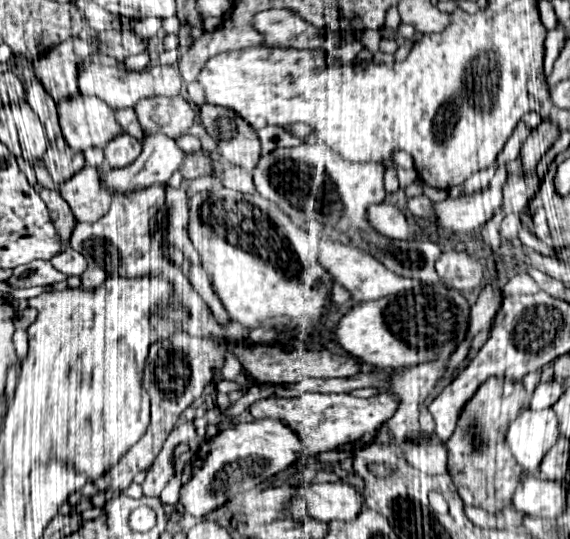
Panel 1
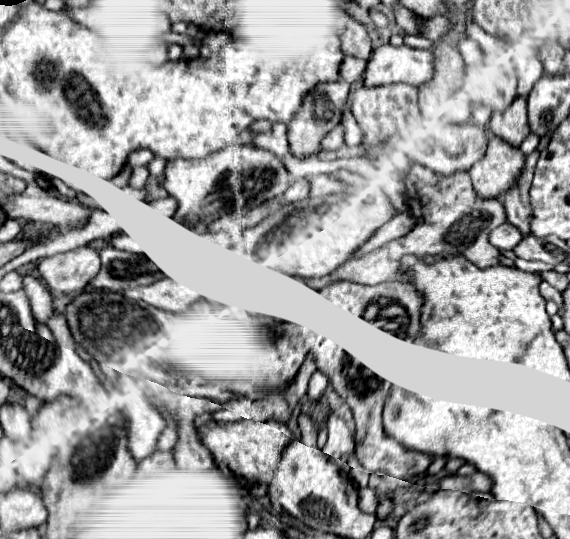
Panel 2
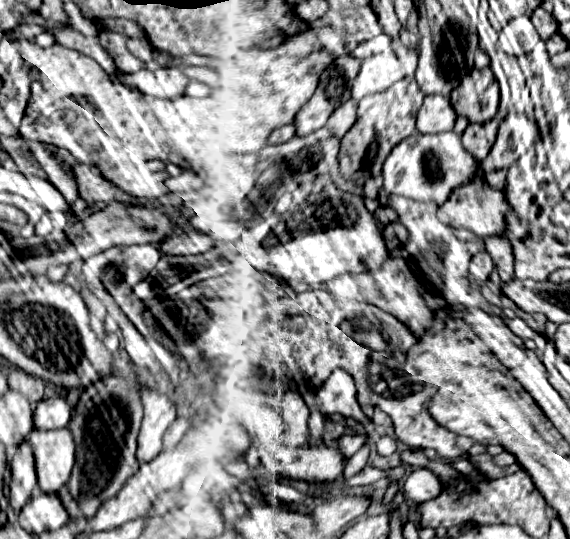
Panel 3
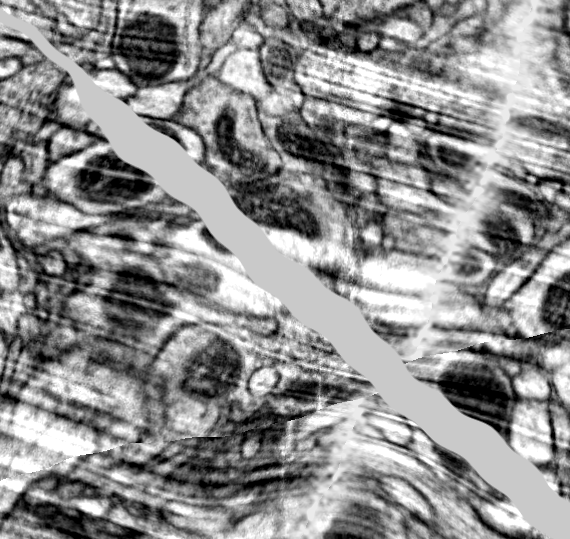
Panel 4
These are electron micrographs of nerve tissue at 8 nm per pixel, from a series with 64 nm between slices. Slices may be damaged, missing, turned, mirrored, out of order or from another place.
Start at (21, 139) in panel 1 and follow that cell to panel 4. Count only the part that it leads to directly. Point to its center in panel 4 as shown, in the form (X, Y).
(35, 160)

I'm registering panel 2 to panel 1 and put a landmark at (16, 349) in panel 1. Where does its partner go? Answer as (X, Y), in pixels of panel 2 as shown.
(556, 313)

